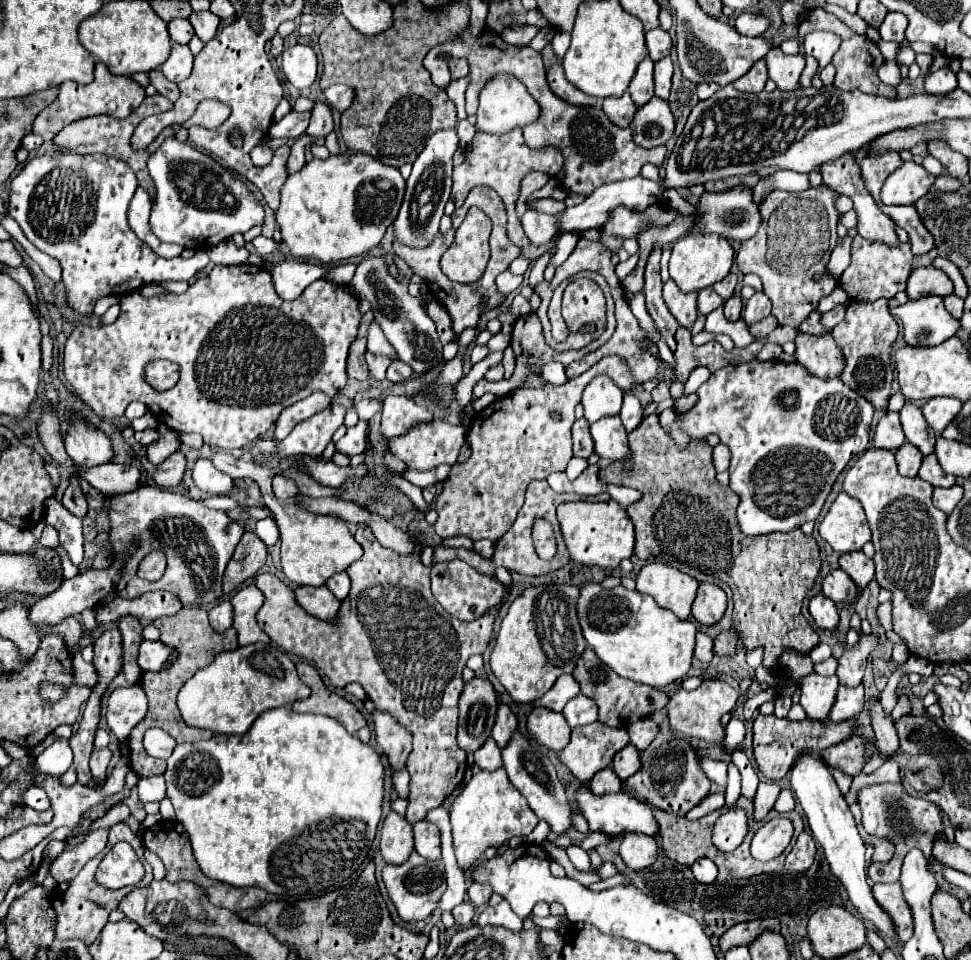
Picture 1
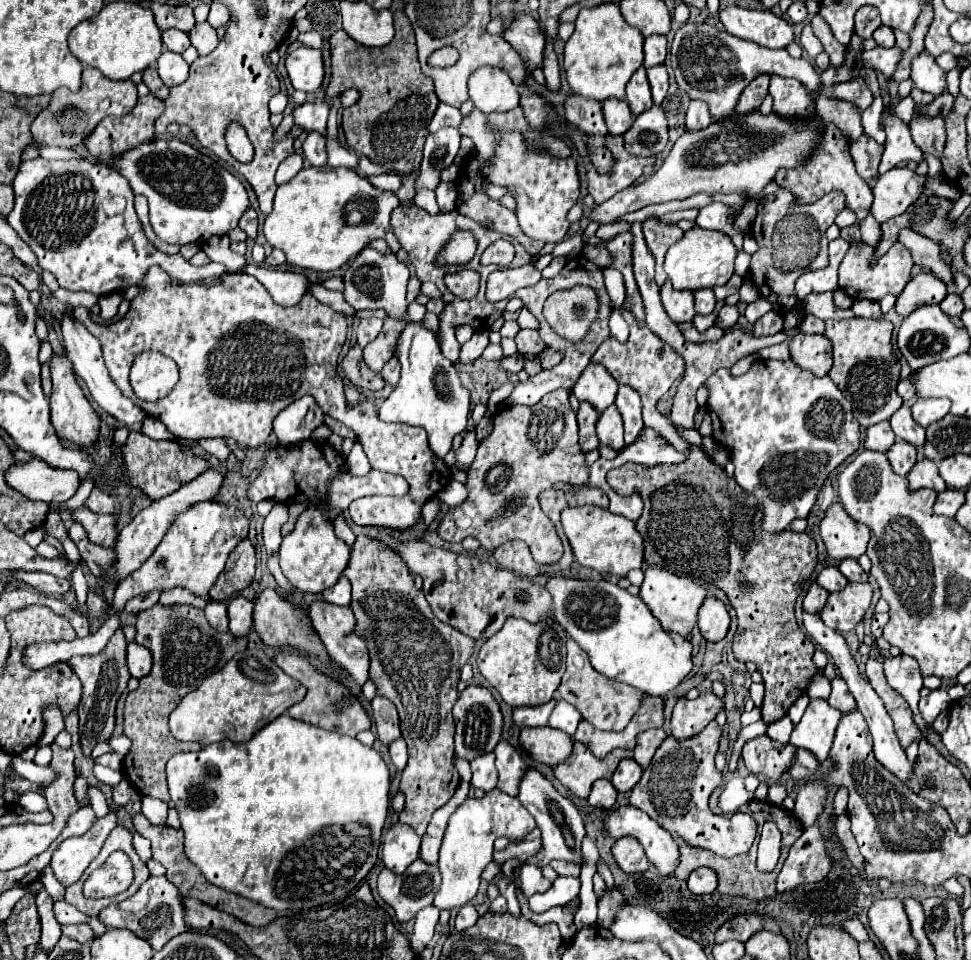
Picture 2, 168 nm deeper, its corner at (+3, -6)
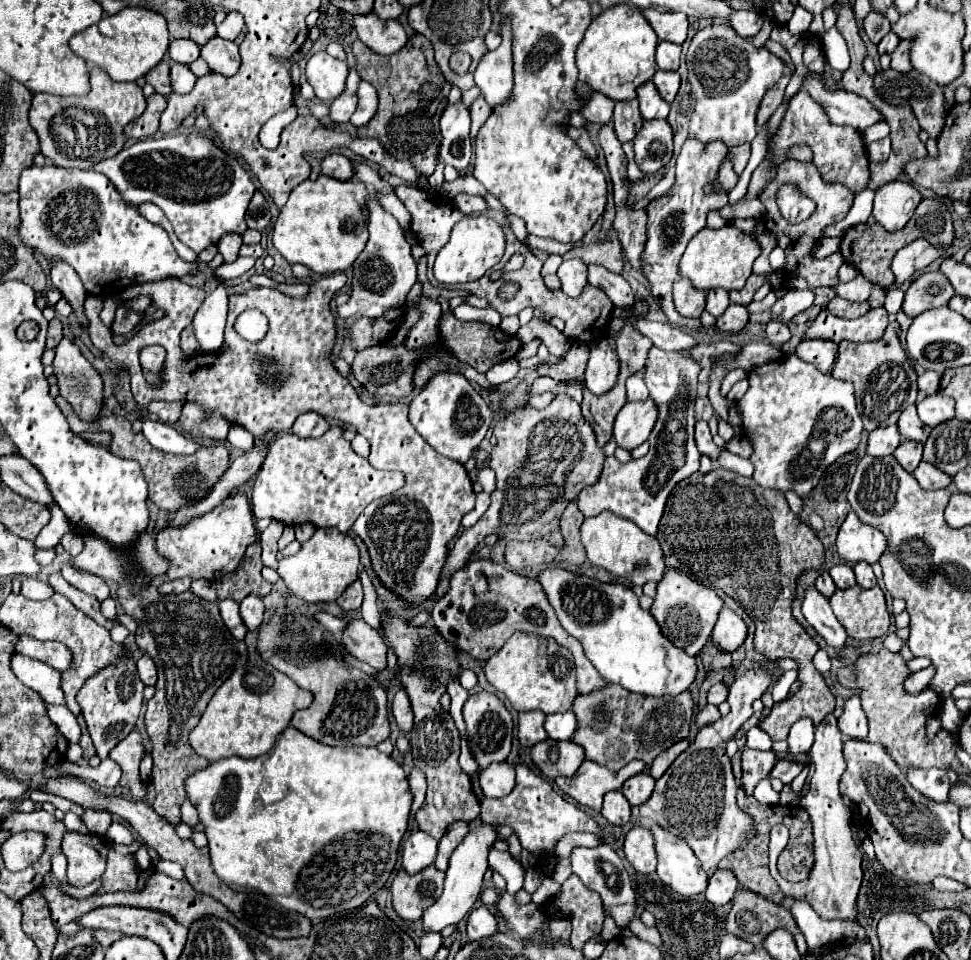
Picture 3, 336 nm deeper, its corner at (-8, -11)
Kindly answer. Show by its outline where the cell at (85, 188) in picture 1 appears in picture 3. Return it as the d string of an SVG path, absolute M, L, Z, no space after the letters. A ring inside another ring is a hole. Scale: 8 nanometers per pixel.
M53 164L31 166L21 172L19 194L21 194L19 238L33 250L39 250L43 256L61 256L69 266L75 268L85 290L93 296L99 298L117 296L129 284L159 282L165 278L183 278L185 274L195 270L195 264L183 262L177 256L169 240L169 234L161 226L147 222L137 208L131 206L127 208L117 188L111 184L111 180L95 170L63 170Z

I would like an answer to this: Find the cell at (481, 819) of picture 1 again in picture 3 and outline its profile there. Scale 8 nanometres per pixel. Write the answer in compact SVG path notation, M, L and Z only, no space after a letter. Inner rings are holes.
M481 820L471 824L469 834L451 854L449 868L447 868L447 874L445 874L443 894L421 916L423 932L441 932L445 926L451 926L451 924L457 926L469 914L469 910L473 908L473 904L477 902L477 898L483 890L483 874L487 872L487 852L489 852L489 846L495 842L495 838L497 838L495 826L483 824Z

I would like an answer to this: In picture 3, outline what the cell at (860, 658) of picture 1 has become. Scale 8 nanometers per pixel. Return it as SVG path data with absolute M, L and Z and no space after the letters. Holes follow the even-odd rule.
M851 696L845 700L845 712L839 718L839 730L845 738L867 740L867 718L861 708L859 696Z

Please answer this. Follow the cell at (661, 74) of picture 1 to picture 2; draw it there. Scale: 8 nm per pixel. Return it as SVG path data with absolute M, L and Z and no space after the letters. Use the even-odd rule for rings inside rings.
M656 65L656 67L646 69L646 73L648 73L650 87L652 87L654 105L662 105L662 99L666 97L666 91L668 91L668 73L666 73L666 67L664 65Z

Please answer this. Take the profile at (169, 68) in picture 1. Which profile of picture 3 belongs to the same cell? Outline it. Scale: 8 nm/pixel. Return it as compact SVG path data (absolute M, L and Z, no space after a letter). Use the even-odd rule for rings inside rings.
M173 64L171 66L171 86L173 86L173 92L177 94L187 94L193 90L197 82L197 76L189 70L189 66L185 64Z

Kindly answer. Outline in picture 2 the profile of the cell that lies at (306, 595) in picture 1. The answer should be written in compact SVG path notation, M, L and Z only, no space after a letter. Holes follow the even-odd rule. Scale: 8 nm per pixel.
M316 599L310 603L310 619L312 619L312 625L314 625L316 633L320 635L322 643L326 645L326 651L330 653L330 657L340 667L344 667L350 673L350 677L362 687L368 681L368 649L366 649L366 643L358 635L354 635L356 619L354 619L352 609Z

